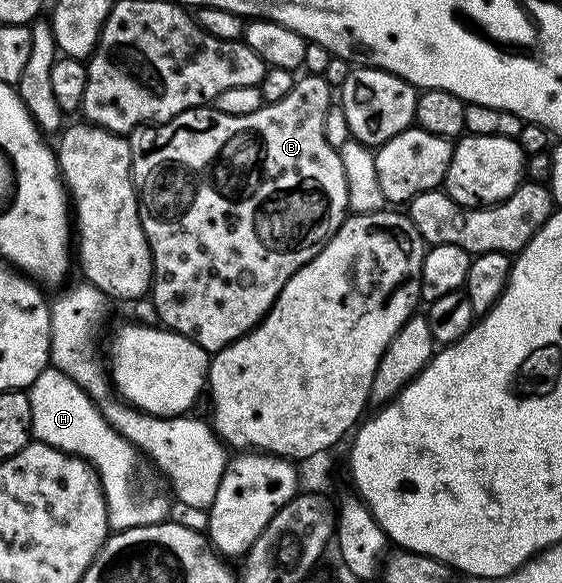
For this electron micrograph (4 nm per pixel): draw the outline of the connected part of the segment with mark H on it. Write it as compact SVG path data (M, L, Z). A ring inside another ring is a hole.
M48 367L30 385L33 440L56 447L71 457L80 457L94 469L102 485L111 530L155 525L171 516L170 501L162 493L149 493L138 486L138 458L135 445L112 429L101 408L67 374Z

